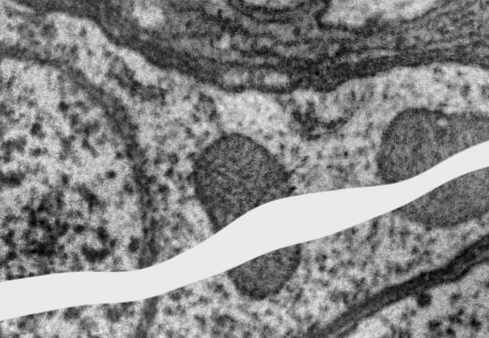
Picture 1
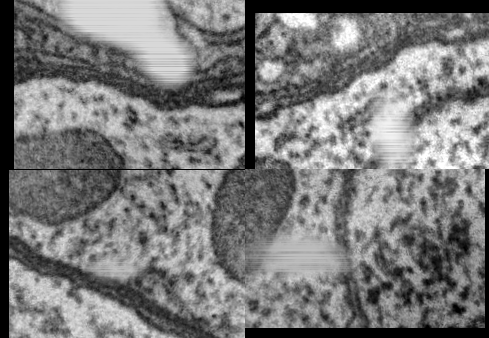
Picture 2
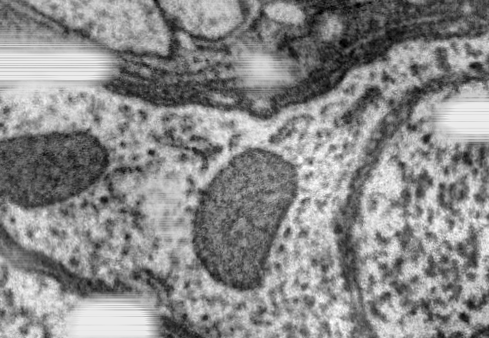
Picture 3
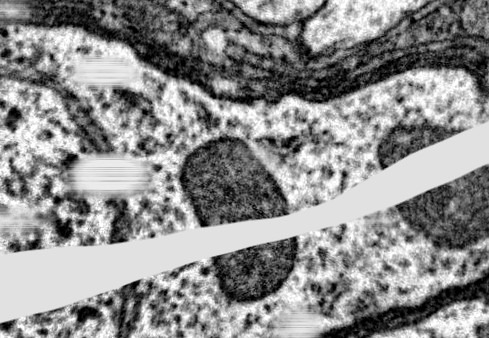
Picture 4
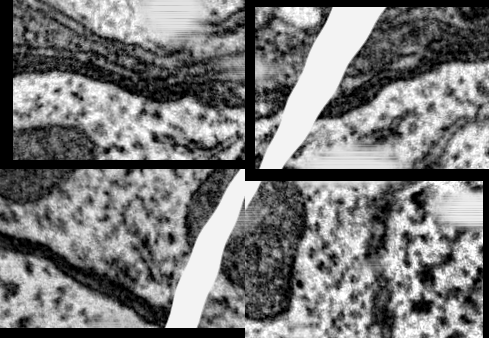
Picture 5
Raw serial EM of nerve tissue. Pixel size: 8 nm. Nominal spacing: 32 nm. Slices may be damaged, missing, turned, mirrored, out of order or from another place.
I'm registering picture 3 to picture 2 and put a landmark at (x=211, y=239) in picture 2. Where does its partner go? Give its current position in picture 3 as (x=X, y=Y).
(x=193, y=241)

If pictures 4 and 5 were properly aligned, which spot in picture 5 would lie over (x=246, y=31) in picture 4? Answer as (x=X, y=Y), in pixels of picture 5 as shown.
(x=225, y=33)

